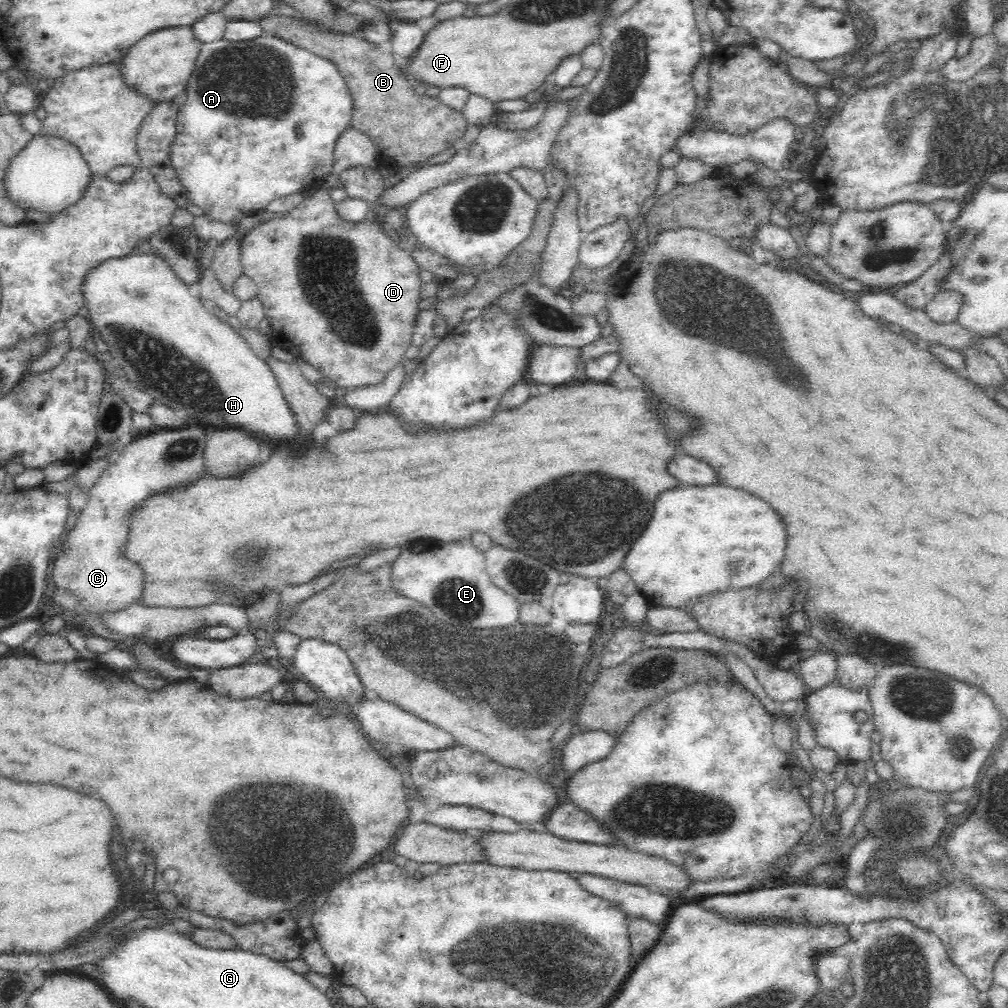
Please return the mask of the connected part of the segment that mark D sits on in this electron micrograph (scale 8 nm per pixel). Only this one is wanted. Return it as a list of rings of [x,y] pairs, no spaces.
[[[320,189],[310,197],[306,197],[294,208],[267,222],[262,222],[255,226],[241,240],[243,274],[250,275],[250,278],[258,285],[257,299],[263,304],[263,311],[270,324],[270,336],[274,344],[289,351],[296,358],[308,362],[314,370],[325,375],[339,385],[338,392],[361,388],[381,382],[402,360],[408,348],[412,345],[414,338],[414,327],[417,323],[417,316],[422,312],[420,305],[420,288],[424,283],[420,279],[420,272],[423,267],[415,258],[412,250],[408,250],[404,241],[392,238],[390,234],[384,232],[381,217],[369,217],[365,220],[349,220],[342,218],[341,211],[337,207],[337,202],[331,197],[329,189]]]

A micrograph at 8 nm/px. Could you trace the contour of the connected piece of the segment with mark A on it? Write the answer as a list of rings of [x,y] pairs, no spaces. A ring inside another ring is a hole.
[[[264,31],[259,37],[247,41],[230,41],[220,39],[205,43],[197,58],[197,65],[190,75],[187,86],[186,100],[177,114],[178,130],[171,146],[171,161],[176,172],[187,188],[187,197],[191,202],[202,208],[205,216],[222,221],[232,221],[239,215],[252,215],[263,209],[275,198],[289,198],[294,193],[303,192],[317,186],[318,182],[325,180],[333,173],[335,146],[341,141],[344,133],[353,128],[355,109],[354,91],[347,82],[346,76],[341,73],[341,67],[336,62],[321,55],[314,54],[306,47],[298,46],[293,42],[277,35],[277,32]]]

